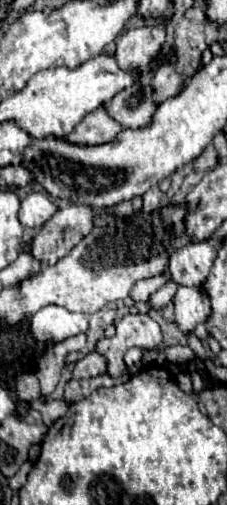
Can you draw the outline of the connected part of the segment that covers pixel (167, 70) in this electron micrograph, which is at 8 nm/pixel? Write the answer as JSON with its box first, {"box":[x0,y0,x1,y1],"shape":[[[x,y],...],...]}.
{"box":[151,64,181,104],"shape":[[[161,64],[159,70],[151,78],[151,88],[153,88],[153,100],[155,104],[165,102],[167,98],[173,98],[179,94],[181,80],[171,64]]]}

